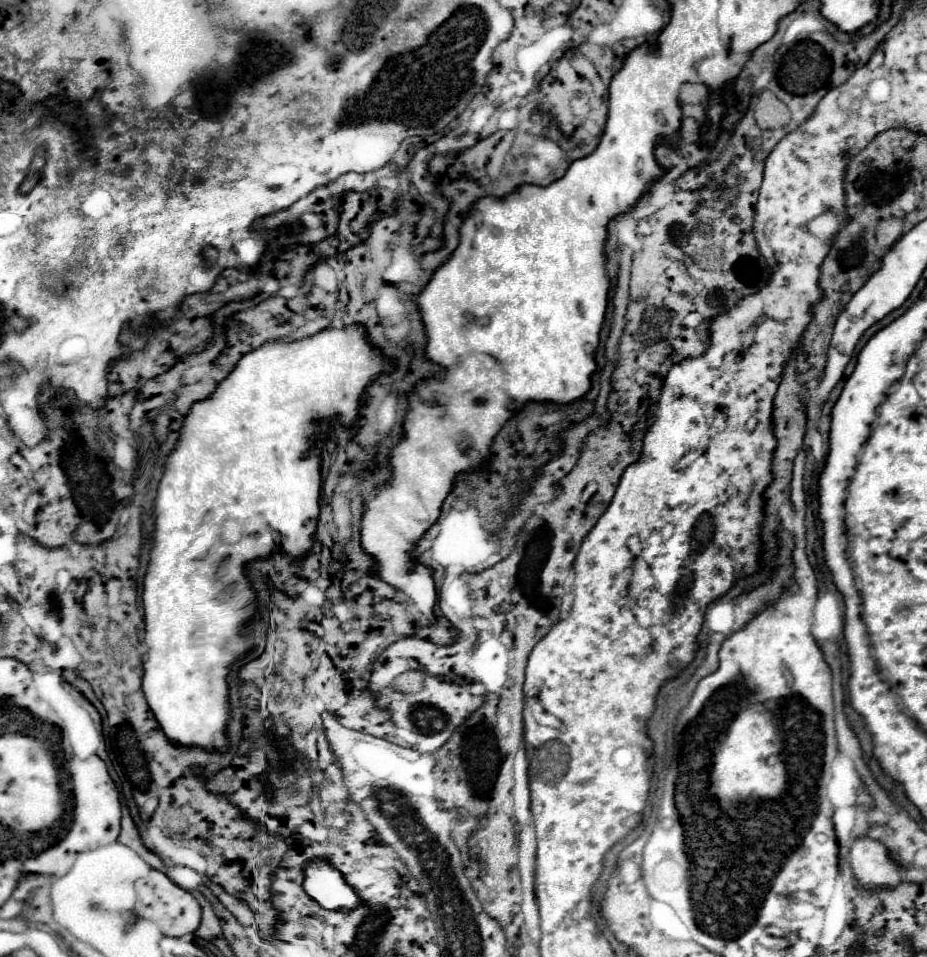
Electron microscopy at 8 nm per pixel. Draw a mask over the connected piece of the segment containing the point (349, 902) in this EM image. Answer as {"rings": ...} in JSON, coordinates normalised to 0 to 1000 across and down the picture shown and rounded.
{"rings":[[[341,900],[341,904],[330,902],[337,906],[334,910],[328,908],[328,931],[330,935],[341,941],[347,950],[356,952],[380,952],[384,948],[395,946],[380,925],[373,923],[371,914],[354,900]]]}

